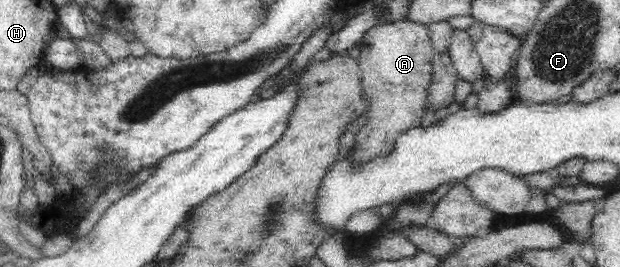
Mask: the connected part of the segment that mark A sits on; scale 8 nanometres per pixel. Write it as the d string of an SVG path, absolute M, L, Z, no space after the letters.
M406 20L378 24L371 27L361 39L360 58L362 94L369 109L367 122L355 138L353 161L368 161L384 157L394 147L392 141L398 133L418 127L427 107L427 96L433 80L431 64L432 44L426 24Z

